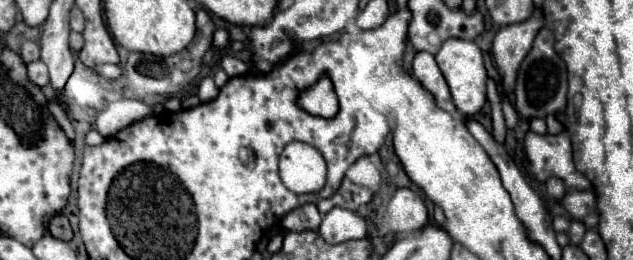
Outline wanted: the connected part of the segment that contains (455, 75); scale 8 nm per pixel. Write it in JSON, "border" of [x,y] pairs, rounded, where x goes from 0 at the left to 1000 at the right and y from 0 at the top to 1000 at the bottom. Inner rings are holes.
{"border":[[[709,146],[703,154],[703,169],[697,177],[697,192],[687,208],[687,231],[712,338],[716,362],[716,392],[722,408],[722,423],[731,446],[747,446],[754,438],[763,400],[769,392],[769,269],[763,246],[763,208],[760,185],[747,162],[747,154],[722,154],[722,146]]]}

